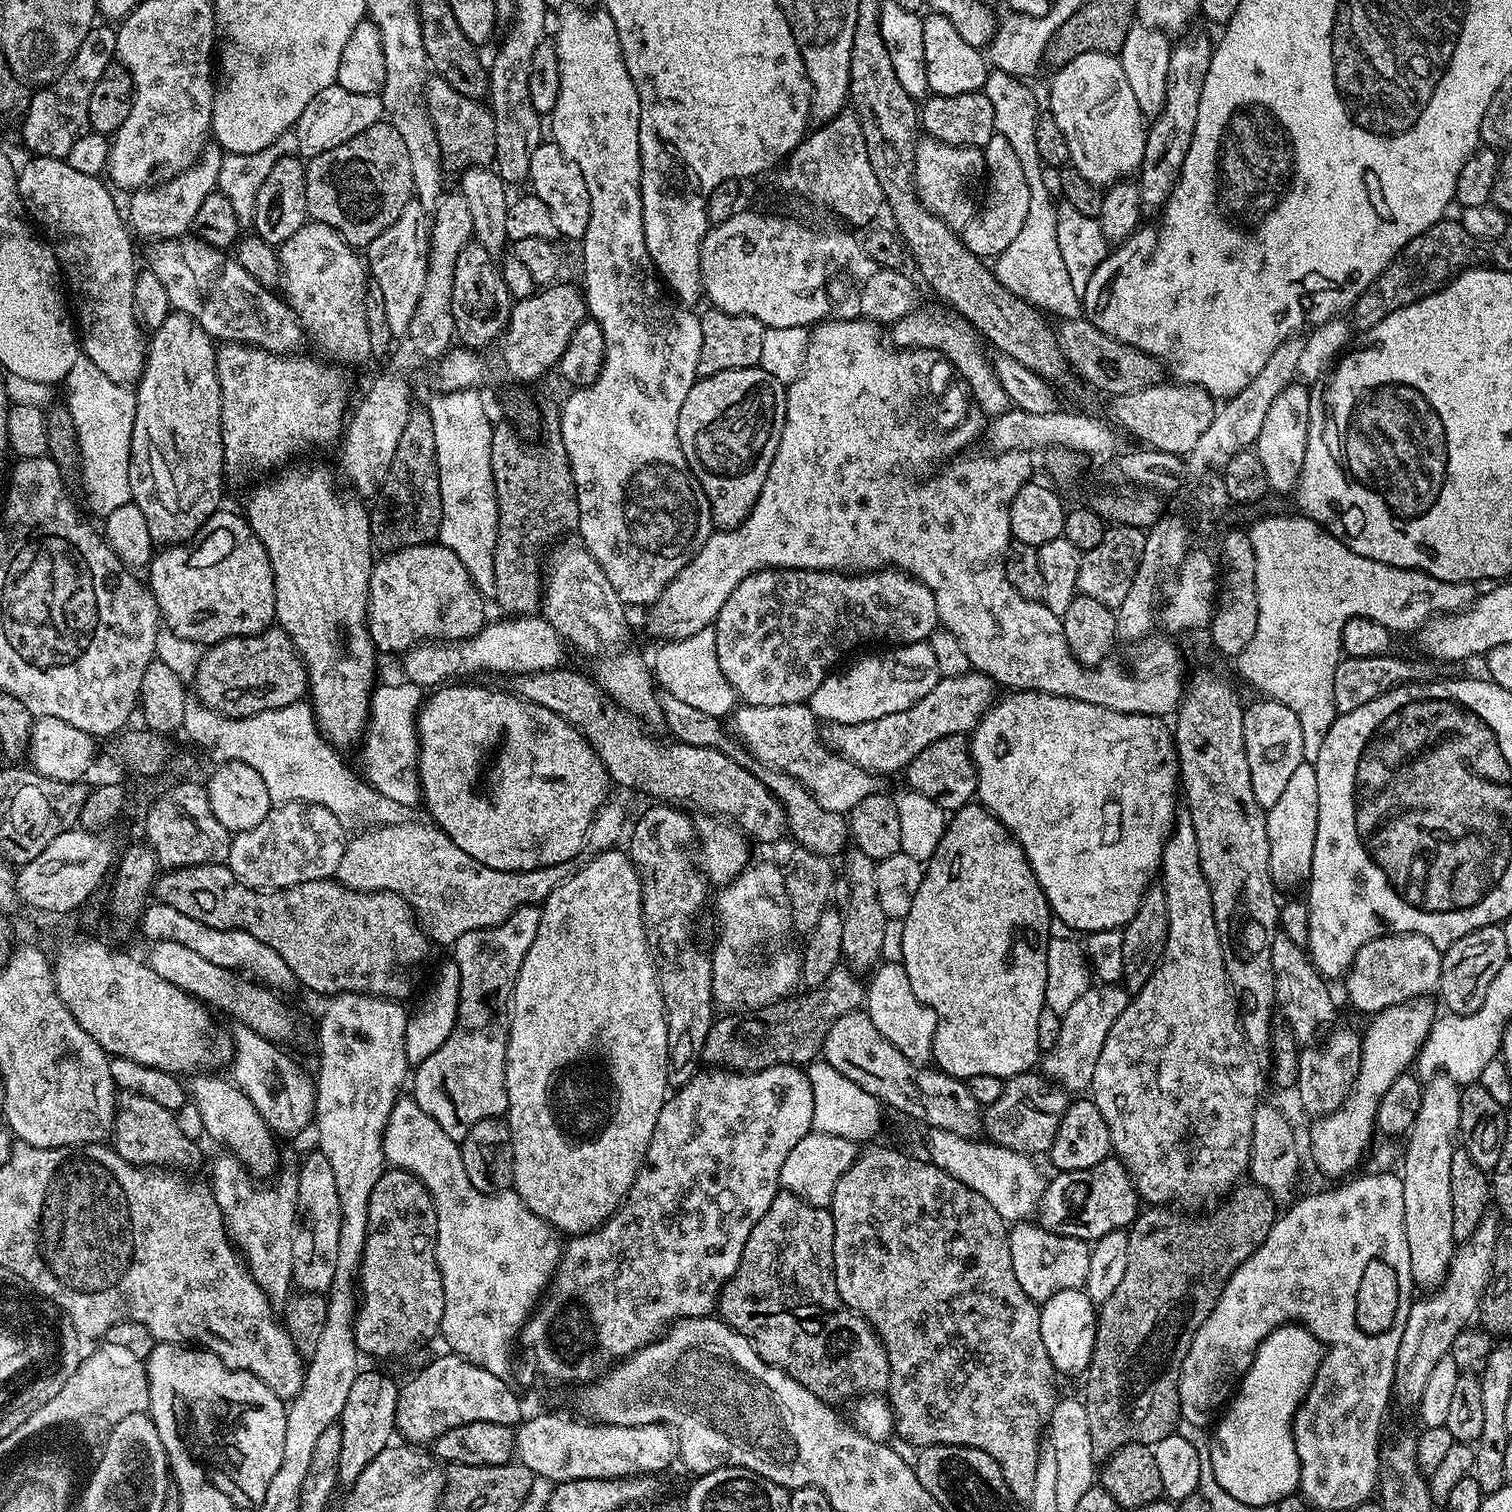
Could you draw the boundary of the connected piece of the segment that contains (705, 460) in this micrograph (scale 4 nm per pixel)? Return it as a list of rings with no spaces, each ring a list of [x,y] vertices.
[[[739,368],[738,370],[722,370],[713,376],[701,376],[695,386],[686,394],[686,402],[682,402],[682,410],[678,414],[678,442],[688,460],[688,466],[692,470],[695,483],[700,485],[704,492],[704,498],[708,509],[712,512],[712,522],[717,529],[727,530],[736,528],[750,514],[754,502],[758,502],[758,494],[762,494],[762,482],[766,482],[766,474],[770,470],[770,462],[774,462],[774,454],[778,450],[778,442],[782,434],[782,426],[786,418],[786,388],[773,376],[766,374],[763,368]]]

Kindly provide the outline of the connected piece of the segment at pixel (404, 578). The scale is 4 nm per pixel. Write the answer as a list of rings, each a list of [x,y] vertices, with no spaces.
[[[425,542],[398,548],[381,555],[372,565],[368,637],[380,654],[403,654],[425,642],[469,640],[486,623],[483,599],[466,566],[444,544]]]

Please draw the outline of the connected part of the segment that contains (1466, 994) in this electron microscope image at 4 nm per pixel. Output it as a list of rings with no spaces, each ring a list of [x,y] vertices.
[[[1491,924],[1485,928],[1474,930],[1458,942],[1443,949],[1440,957],[1440,987],[1438,997],[1445,1004],[1447,1011],[1454,1016],[1469,1016],[1478,1010],[1480,1000],[1486,994],[1494,974],[1502,970],[1502,966],[1510,959],[1506,950],[1506,934],[1499,924]]]

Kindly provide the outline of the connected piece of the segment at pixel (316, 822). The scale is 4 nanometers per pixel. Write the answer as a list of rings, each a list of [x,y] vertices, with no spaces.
[[[298,802],[284,803],[271,807],[266,818],[248,831],[233,835],[228,848],[226,867],[234,874],[237,884],[256,891],[276,891],[289,888],[302,882],[331,879],[338,868],[344,853],[346,836],[336,832],[338,821],[332,811],[324,806],[308,805]]]

